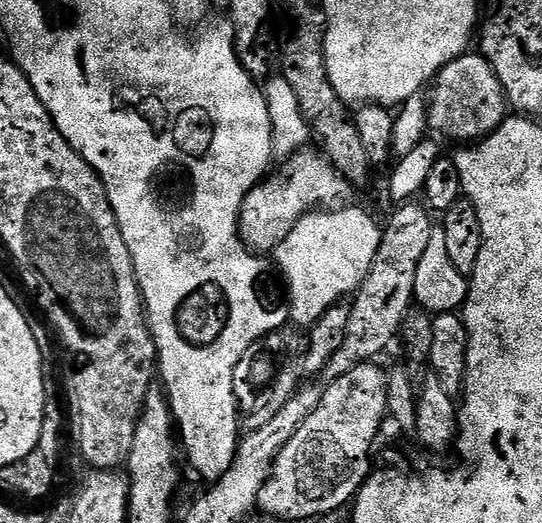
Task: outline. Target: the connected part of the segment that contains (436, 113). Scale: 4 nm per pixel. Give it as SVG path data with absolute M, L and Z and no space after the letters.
M465 53L450 61L440 70L430 87L429 128L433 132L437 131L437 136L457 139L460 145L482 140L498 130L509 111L510 104L504 98L504 90L496 71L487 58L479 53Z

